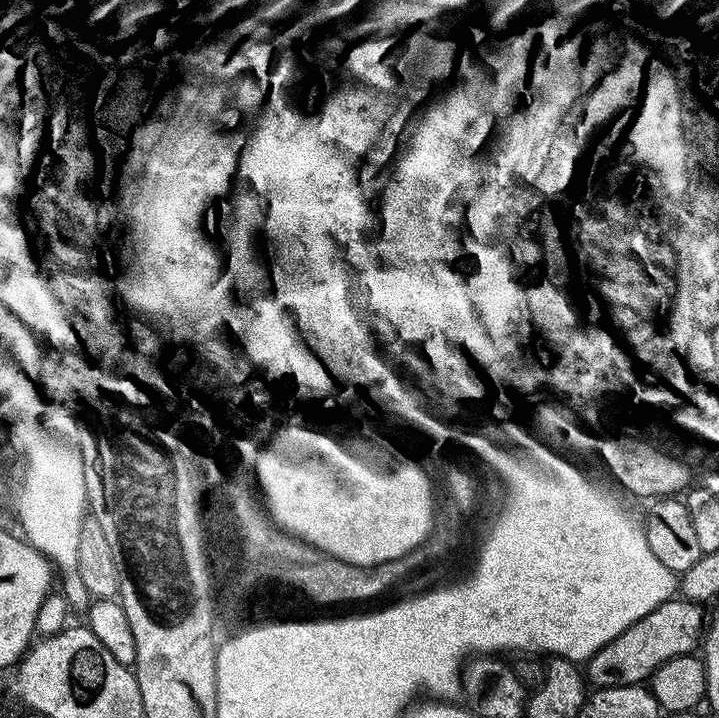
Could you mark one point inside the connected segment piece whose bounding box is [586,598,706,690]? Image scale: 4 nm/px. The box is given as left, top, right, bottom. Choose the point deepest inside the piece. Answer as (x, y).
(675, 628)

